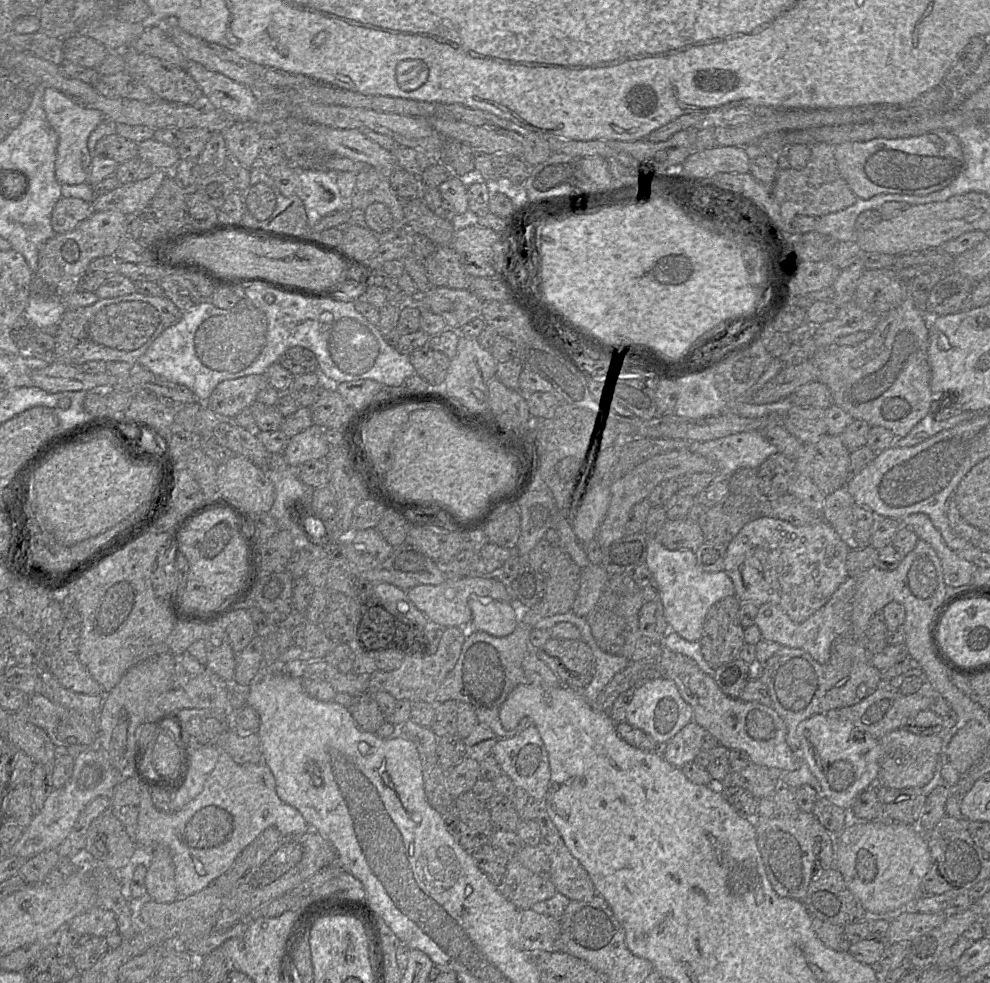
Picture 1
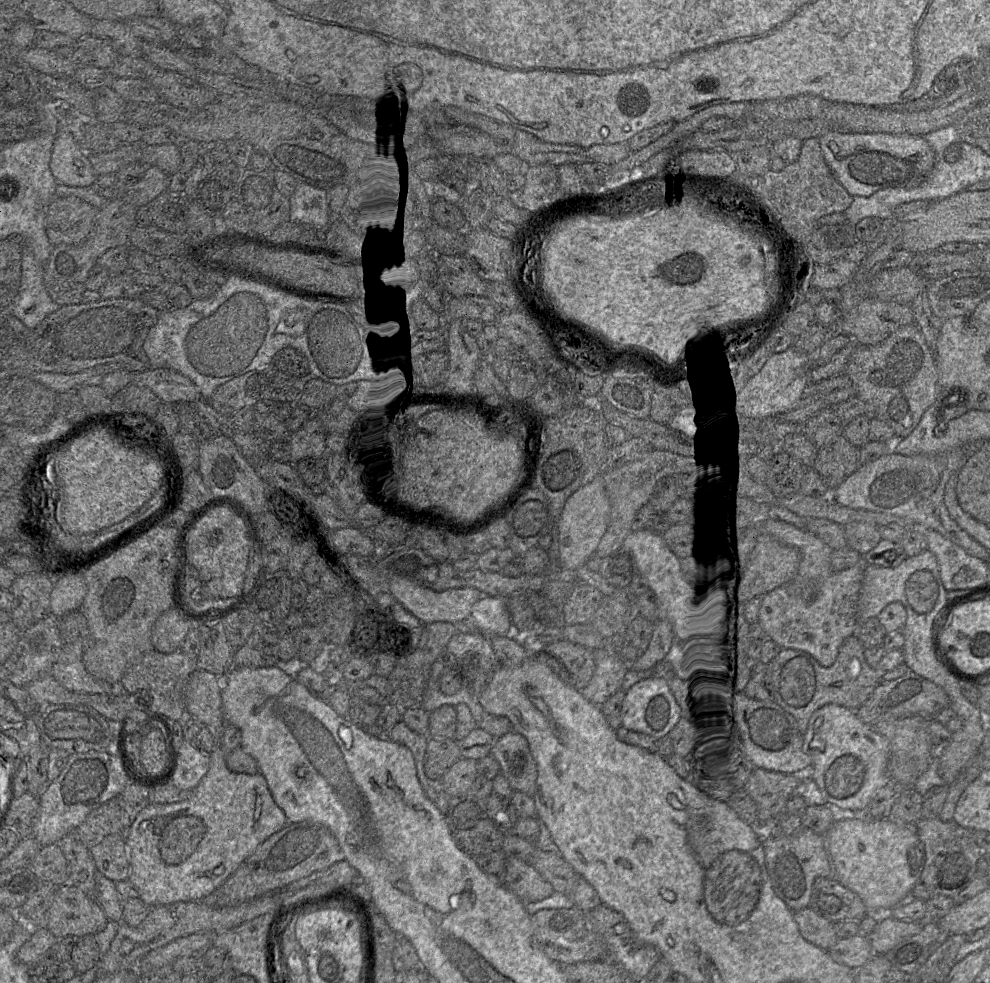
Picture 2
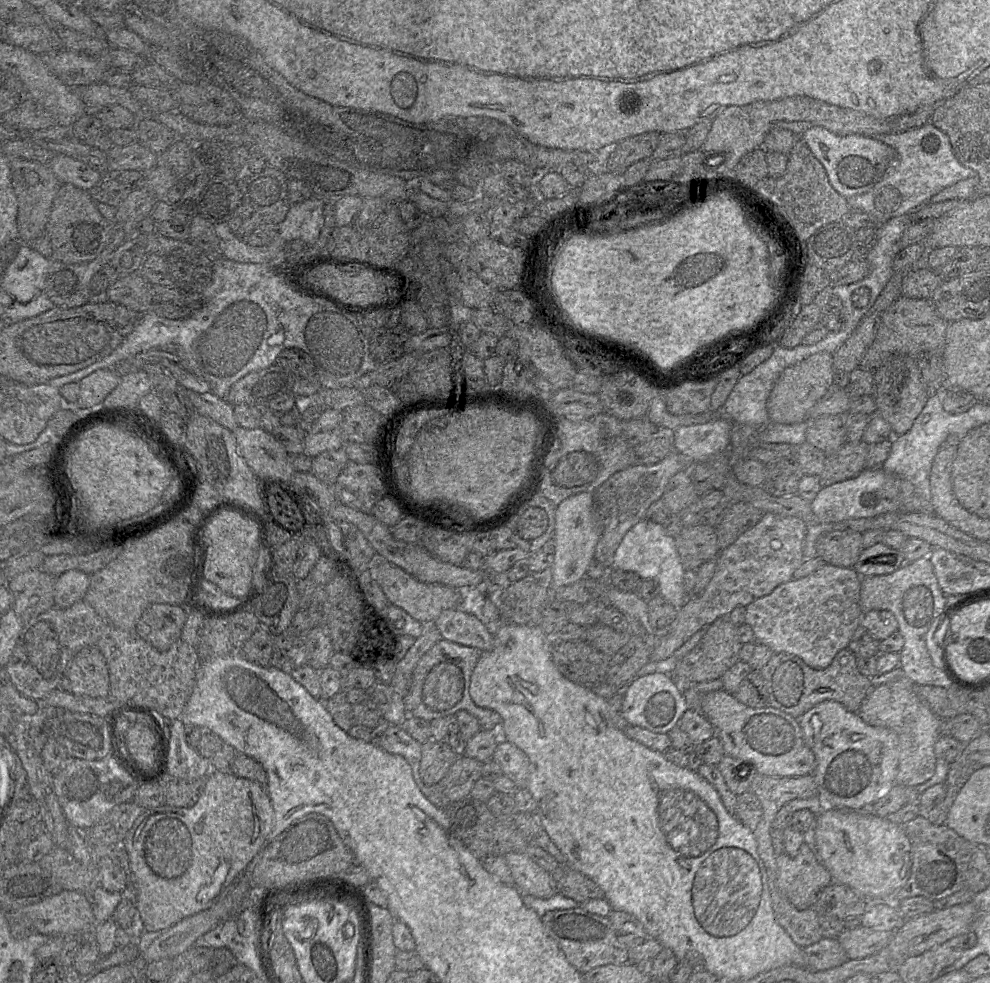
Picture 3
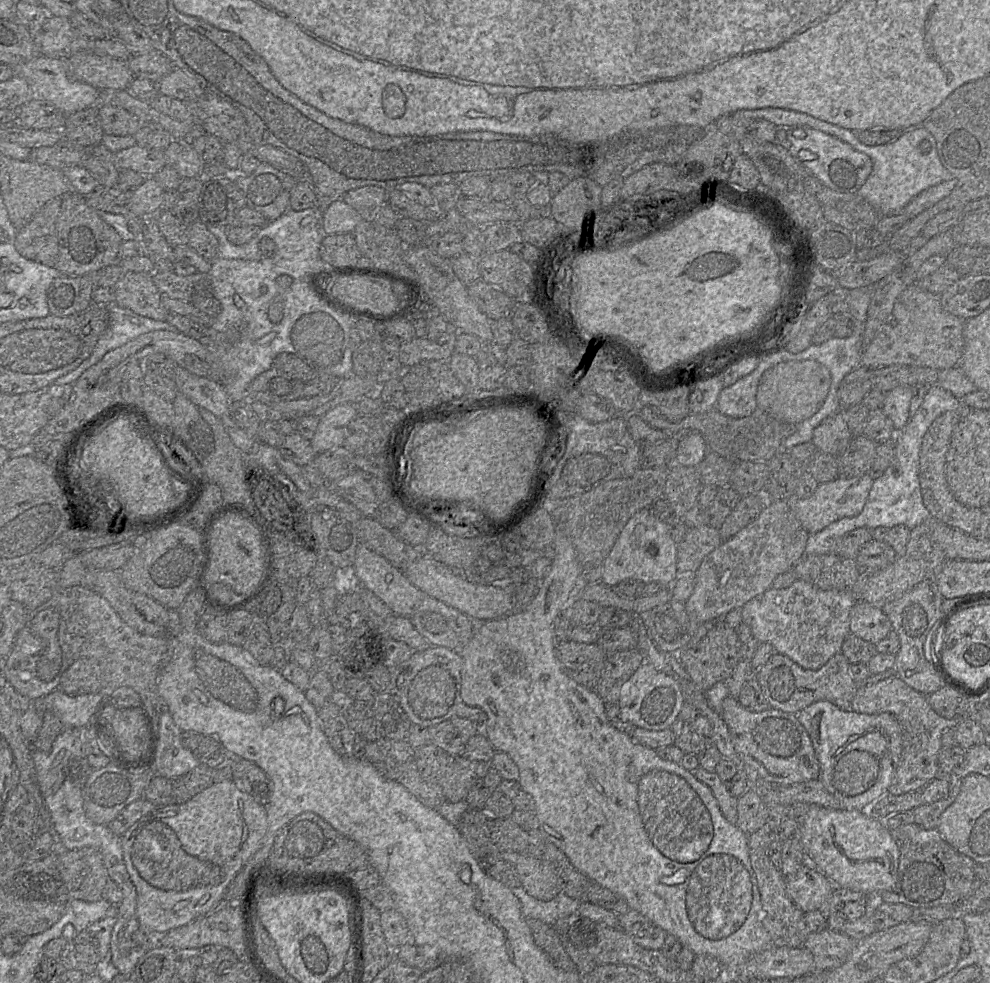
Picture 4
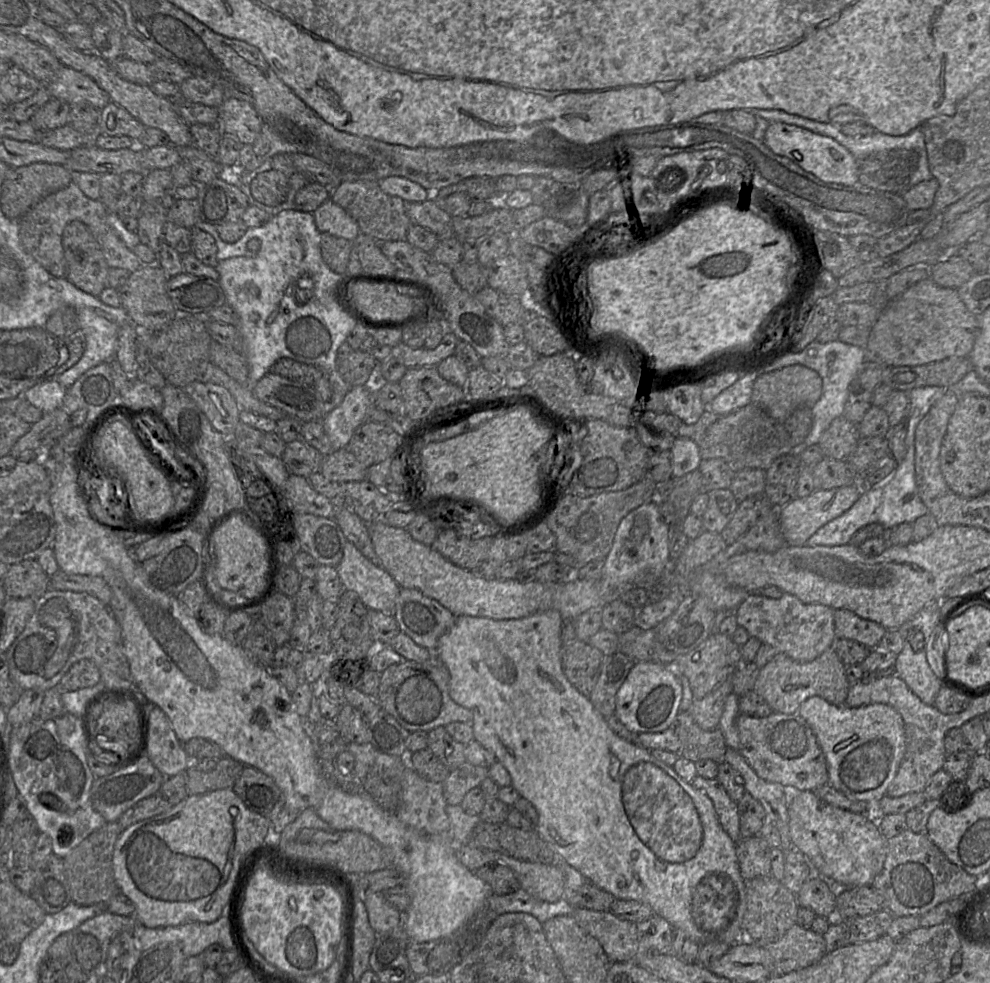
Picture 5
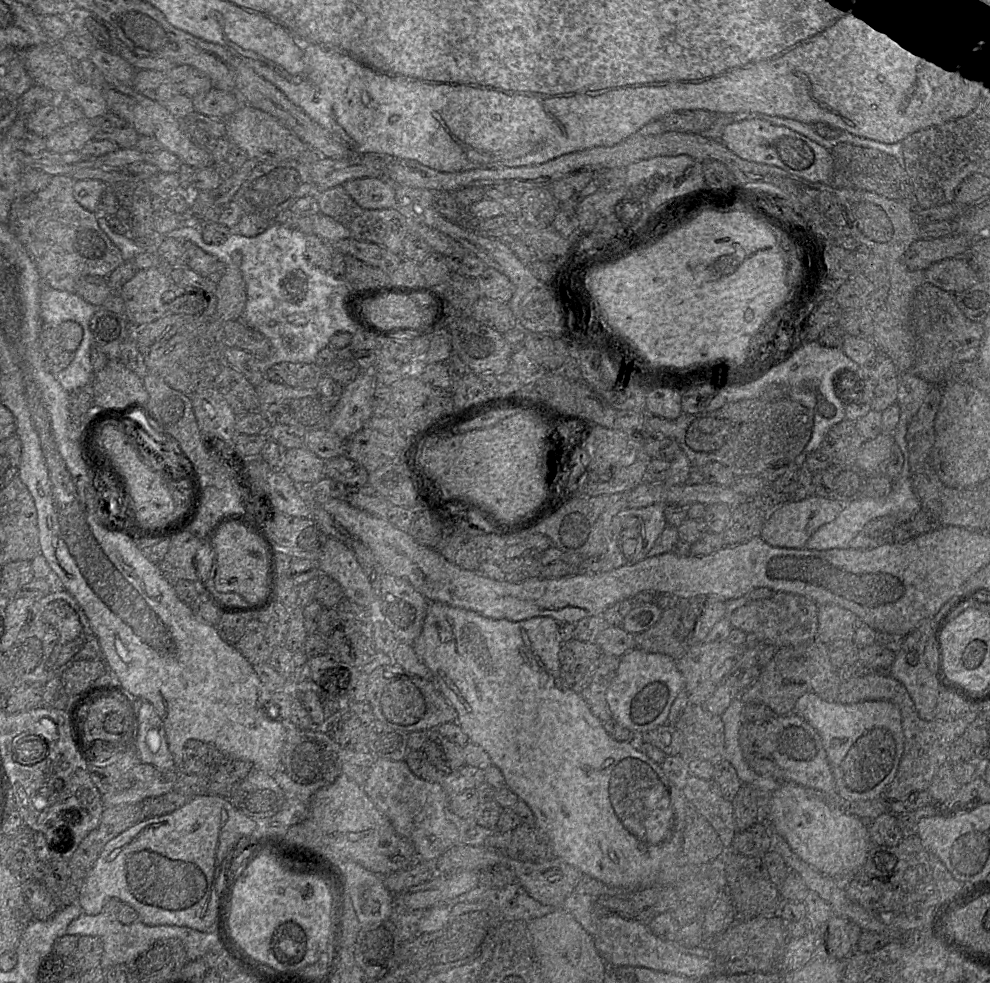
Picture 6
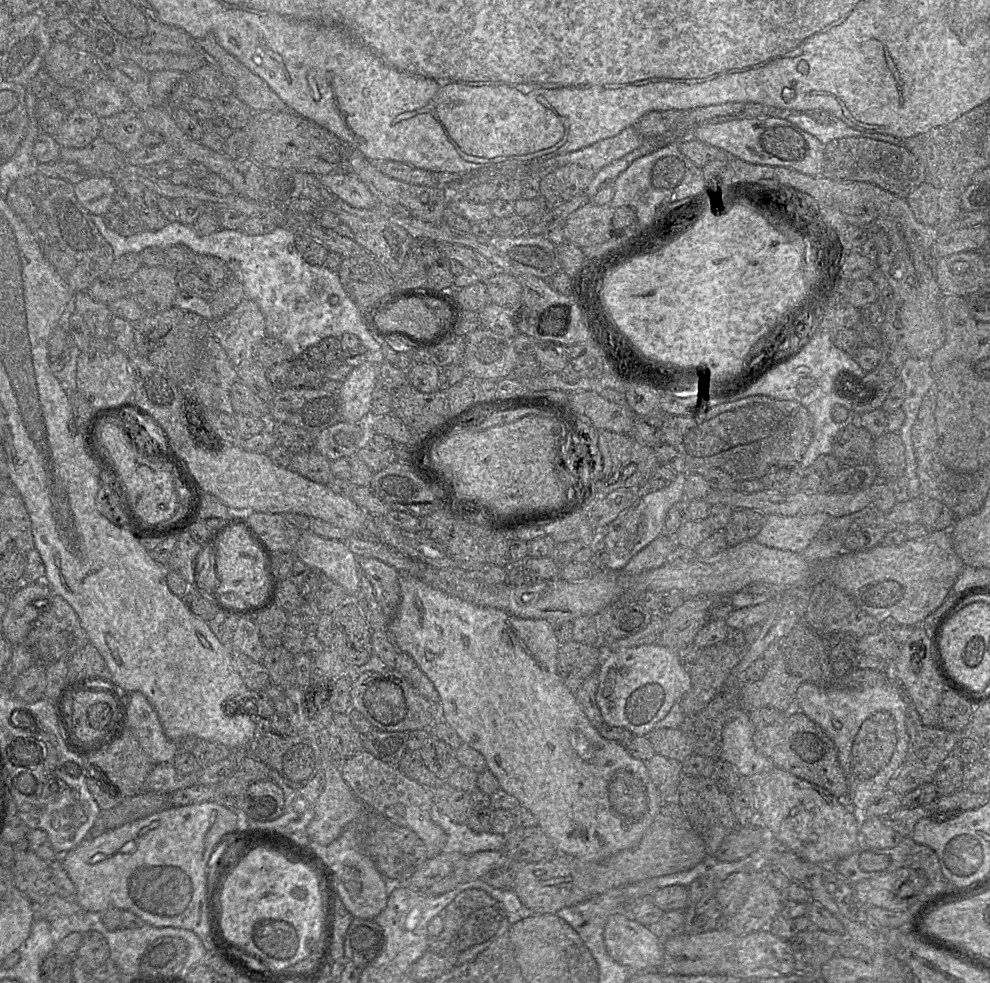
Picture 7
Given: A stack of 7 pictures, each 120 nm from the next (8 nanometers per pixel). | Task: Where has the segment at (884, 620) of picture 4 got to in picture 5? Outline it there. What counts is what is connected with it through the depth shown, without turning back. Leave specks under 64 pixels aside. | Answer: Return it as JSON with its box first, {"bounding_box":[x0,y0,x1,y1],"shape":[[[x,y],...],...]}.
{"bounding_box":[834,609,887,649],"shape":[[[846,609],[834,610],[836,639],[849,639],[859,642],[869,649],[878,647],[887,629],[880,624],[859,617]]]}

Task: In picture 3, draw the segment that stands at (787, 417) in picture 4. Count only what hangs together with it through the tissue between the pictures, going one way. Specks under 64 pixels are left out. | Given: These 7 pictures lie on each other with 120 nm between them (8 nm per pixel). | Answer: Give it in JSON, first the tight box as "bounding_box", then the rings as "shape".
{"bounding_box":[767,352,835,424],"shape":[[[820,352],[787,367],[776,380],[767,400],[771,422],[780,424],[800,423],[808,419],[809,410],[835,383],[833,354]]]}

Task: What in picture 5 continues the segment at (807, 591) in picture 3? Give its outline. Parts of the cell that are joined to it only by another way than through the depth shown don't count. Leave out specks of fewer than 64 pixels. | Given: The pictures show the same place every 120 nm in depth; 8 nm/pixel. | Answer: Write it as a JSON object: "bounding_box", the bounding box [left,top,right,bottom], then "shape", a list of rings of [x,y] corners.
{"bounding_box":[734,593,836,662],"shape":[[[750,593],[734,611],[738,626],[744,627],[750,637],[759,639],[764,644],[769,644],[778,652],[785,653],[798,662],[810,662],[831,648],[836,640],[834,625],[834,610],[822,604],[805,604],[796,596],[783,593],[778,599],[762,596],[759,593]]]}

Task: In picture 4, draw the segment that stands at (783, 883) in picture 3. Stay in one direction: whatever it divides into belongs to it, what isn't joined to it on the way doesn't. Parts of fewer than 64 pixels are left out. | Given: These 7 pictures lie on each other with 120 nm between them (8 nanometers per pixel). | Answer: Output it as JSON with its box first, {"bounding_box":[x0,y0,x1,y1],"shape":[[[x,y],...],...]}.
{"bounding_box":[786,865,833,913],"shape":[[[804,865],[786,878],[786,891],[792,902],[804,913],[821,910],[833,888],[818,870]]]}

